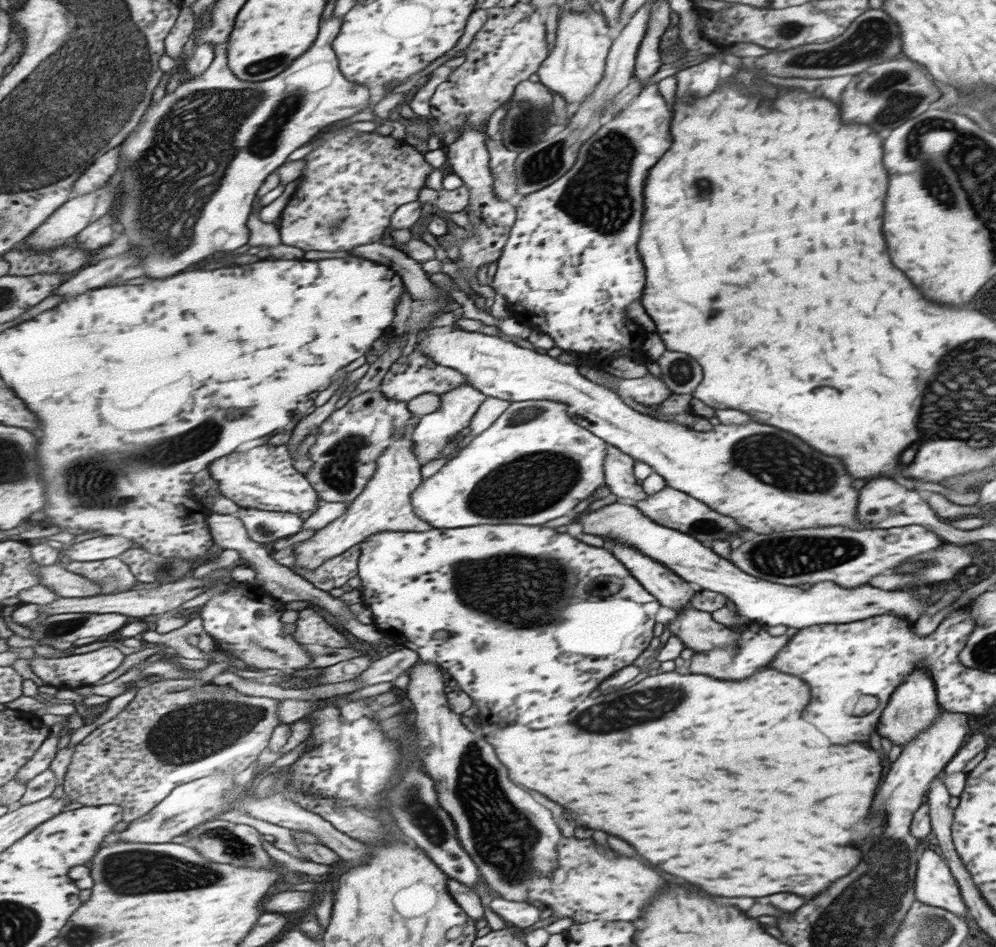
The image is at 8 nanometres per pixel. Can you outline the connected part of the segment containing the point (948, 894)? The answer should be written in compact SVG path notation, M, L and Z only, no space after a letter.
M930 849L924 850L918 862L915 894L918 894L921 904L942 908L964 918L966 906L963 906L963 898L957 892L958 884L949 874L949 869L939 854Z

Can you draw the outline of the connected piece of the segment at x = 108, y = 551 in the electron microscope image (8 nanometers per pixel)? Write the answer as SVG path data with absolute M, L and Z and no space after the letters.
M97 536L77 544L65 551L73 561L96 561L119 557L133 549L133 540L123 536Z

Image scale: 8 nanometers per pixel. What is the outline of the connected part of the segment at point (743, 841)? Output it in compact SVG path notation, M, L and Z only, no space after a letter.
M769 668L755 672L749 680L723 682L713 680L705 674L677 673L674 670L662 672L643 678L641 682L619 688L607 694L599 694L597 698L585 700L573 714L571 722L545 728L531 730L523 724L498 728L496 724L483 724L481 736L495 748L497 758L509 768L509 780L527 786L529 790L541 792L553 802L571 808L571 820L577 824L591 824L585 828L601 829L613 834L624 842L633 844L637 854L651 864L669 874L680 876L689 884L699 886L707 894L713 896L769 896L777 892L793 892L799 896L815 896L835 878L845 876L853 866L857 866L857 844L869 834L877 834L881 830L883 820L867 820L869 806L875 794L875 788L881 778L881 764L877 754L863 744L847 744L835 746L829 738L817 730L811 722L801 718L805 704L809 700L809 686L795 678L792 674L783 674Z

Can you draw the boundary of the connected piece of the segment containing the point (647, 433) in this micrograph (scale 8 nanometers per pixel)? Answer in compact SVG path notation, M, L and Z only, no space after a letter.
M438 326L425 330L424 338L411 341L411 347L423 349L440 365L448 366L466 374L469 384L477 387L488 397L514 402L521 401L557 401L568 406L568 412L580 425L587 427L606 444L618 448L633 460L639 460L653 468L669 488L697 498L711 510L721 516L729 516L735 524L751 530L757 535L779 533L799 528L825 528L825 526L845 526L861 530L855 516L857 490L851 486L851 476L845 472L839 458L823 456L817 450L803 444L799 438L777 430L773 426L753 424L721 424L711 426L707 431L696 431L683 423L662 421L641 414L625 405L618 394L603 385L591 382L581 376L577 365L559 362L548 356L545 351L527 349L479 332L468 332L451 326Z

